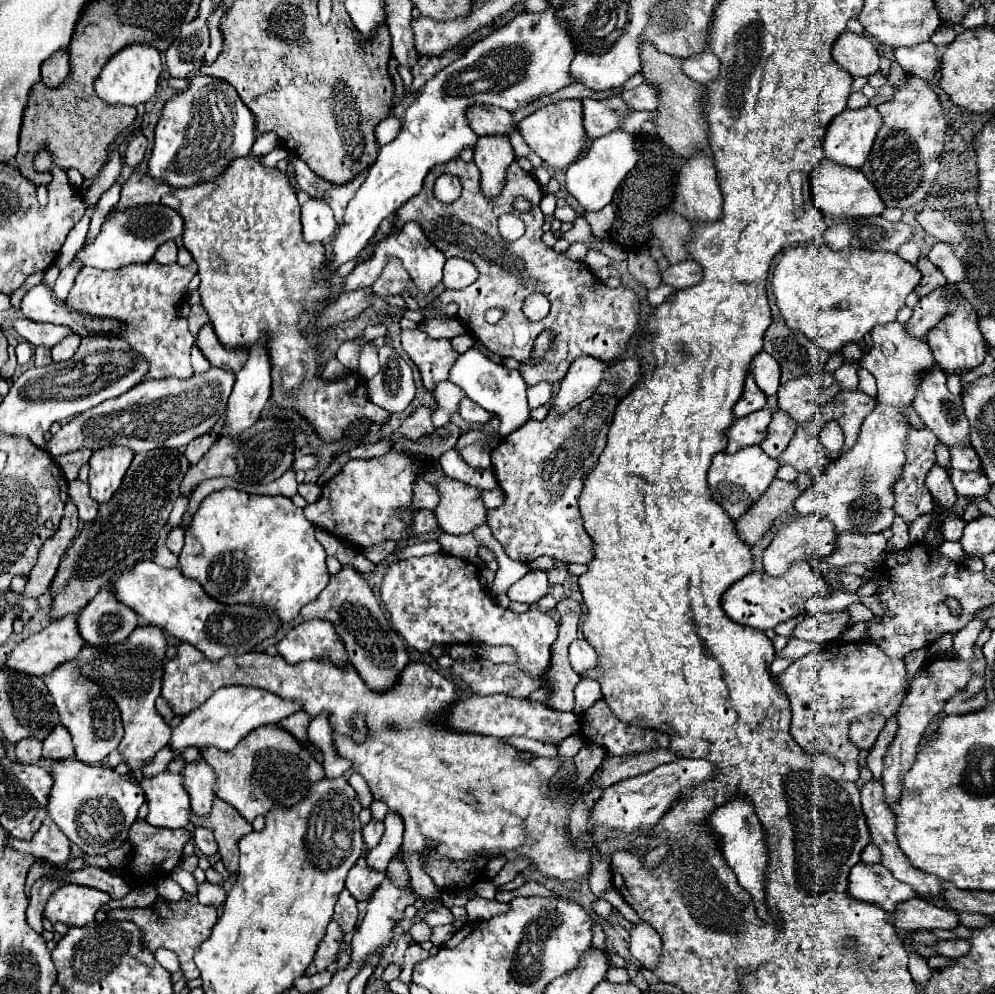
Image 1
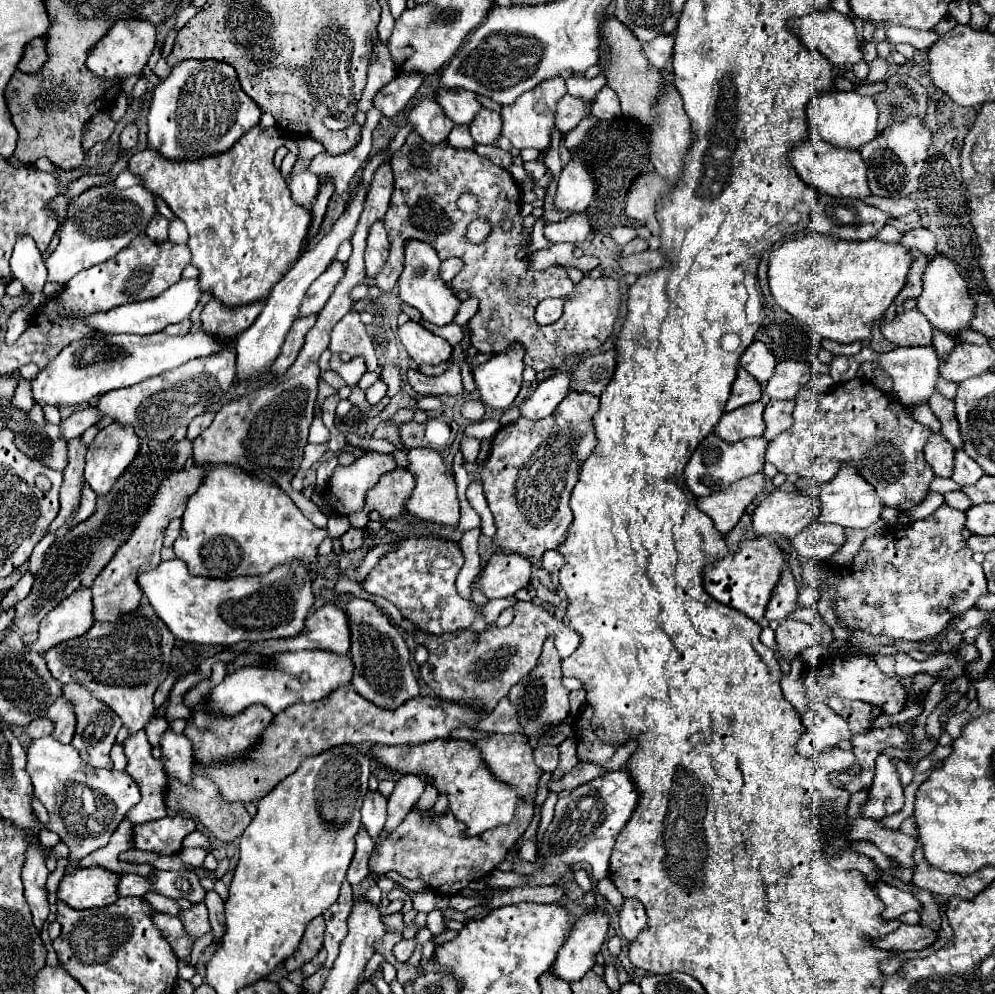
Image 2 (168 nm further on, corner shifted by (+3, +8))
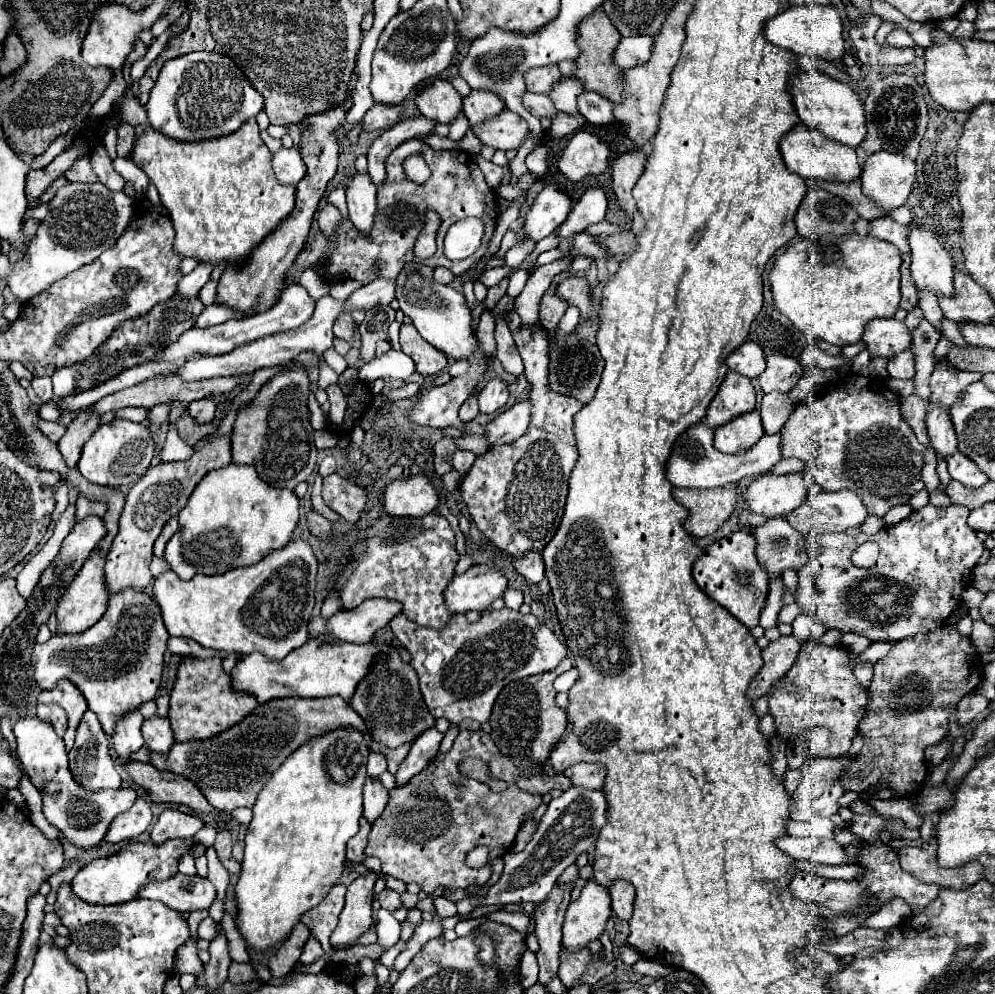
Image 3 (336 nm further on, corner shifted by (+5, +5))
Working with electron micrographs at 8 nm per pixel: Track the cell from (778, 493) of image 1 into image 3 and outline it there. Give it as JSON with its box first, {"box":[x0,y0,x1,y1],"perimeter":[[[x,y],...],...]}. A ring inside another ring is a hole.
{"box":[673,485,737,537],"perimeter":[[[725,485],[719,489],[673,489],[673,497],[681,503],[689,515],[683,521],[685,531],[691,537],[707,537],[715,533],[735,507],[737,485]]]}

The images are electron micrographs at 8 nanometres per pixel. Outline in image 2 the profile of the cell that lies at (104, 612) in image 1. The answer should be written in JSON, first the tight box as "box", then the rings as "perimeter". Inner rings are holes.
{"box":[91,466,207,622],"perimeter":[[[191,466],[189,470],[177,470],[167,480],[161,482],[161,486],[155,494],[155,500],[151,502],[151,508],[139,520],[129,542],[125,542],[121,546],[121,550],[117,550],[117,556],[113,556],[113,562],[109,562],[109,566],[105,566],[105,570],[101,570],[101,574],[95,578],[95,582],[91,586],[93,618],[97,622],[115,622],[121,614],[129,614],[139,606],[143,592],[137,584],[137,574],[141,570],[151,570],[157,566],[157,562],[161,562],[161,546],[163,546],[165,528],[173,518],[183,516],[189,496],[199,488],[199,484],[203,480],[205,468],[207,466]]]}

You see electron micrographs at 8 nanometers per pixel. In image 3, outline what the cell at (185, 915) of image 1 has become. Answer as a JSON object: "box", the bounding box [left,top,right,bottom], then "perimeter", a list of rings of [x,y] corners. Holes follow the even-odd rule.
{"box":[199,917,217,941],"perimeter":[[[207,917],[207,919],[203,919],[201,923],[199,923],[199,939],[205,939],[205,941],[213,941],[215,937],[217,937],[217,923],[211,919],[211,917]]]}

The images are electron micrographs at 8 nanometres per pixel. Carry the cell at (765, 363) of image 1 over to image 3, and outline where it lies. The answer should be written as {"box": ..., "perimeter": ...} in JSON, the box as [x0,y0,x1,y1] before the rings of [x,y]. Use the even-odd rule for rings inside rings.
{"box":[725,341,765,379],"perimeter":[[[745,341],[725,359],[725,363],[729,369],[747,375],[749,379],[755,379],[765,369],[765,355],[757,343]]]}

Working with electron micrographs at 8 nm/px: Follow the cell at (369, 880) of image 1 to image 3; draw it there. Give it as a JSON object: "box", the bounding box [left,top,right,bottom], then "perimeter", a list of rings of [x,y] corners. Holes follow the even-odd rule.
{"box":[347,817,371,863],"perimeter":[[[365,817],[359,821],[359,825],[361,825],[359,833],[347,841],[347,859],[353,861],[353,863],[361,863],[363,849],[367,845],[367,835],[369,835],[369,829],[371,829],[371,823]]]}

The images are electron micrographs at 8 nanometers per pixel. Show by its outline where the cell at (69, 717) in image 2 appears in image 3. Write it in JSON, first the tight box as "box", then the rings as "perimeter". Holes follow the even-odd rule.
{"box":[39,681,87,751],"perimeter":[[[59,681],[55,689],[43,691],[39,695],[39,703],[57,703],[67,711],[69,727],[67,727],[63,741],[65,741],[65,749],[71,751],[73,741],[75,741],[75,729],[77,729],[83,713],[87,711],[87,701],[85,701],[83,693],[79,693],[79,689],[75,689],[75,685],[71,685],[71,681]]]}

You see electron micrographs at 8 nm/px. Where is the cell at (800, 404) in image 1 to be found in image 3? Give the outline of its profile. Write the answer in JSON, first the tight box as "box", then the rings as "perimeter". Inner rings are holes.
{"box":[757,355,803,393],"perimeter":[[[769,355],[767,357],[767,369],[757,377],[759,387],[763,393],[779,391],[787,393],[795,387],[795,383],[801,379],[803,369],[801,363],[787,355]]]}

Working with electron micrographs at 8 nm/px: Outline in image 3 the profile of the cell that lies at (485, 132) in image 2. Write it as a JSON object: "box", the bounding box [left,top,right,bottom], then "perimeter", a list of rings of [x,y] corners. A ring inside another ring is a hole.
{"box":[463,89,503,125],"perimeter":[[[473,89],[467,97],[463,97],[463,111],[471,125],[493,119],[503,109],[503,99],[487,89]]]}

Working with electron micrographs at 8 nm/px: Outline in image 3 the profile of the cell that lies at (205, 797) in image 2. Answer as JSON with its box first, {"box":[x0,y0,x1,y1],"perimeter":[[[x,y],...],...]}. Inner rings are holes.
{"box":[125,761,215,815],"perimeter":[[[129,761],[125,771],[149,795],[153,803],[181,803],[191,807],[195,813],[215,815],[215,809],[207,803],[201,791],[189,779],[177,773],[159,771],[151,763],[141,761]]]}

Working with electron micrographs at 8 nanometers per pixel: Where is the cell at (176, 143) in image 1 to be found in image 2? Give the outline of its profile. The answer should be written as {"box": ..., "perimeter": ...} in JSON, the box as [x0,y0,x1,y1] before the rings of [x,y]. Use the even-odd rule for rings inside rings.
{"box":[149,60,261,162],"perimeter":[[[185,60],[173,66],[169,78],[161,80],[151,98],[149,106],[149,146],[157,150],[163,158],[183,162],[183,160],[201,160],[207,156],[227,152],[243,134],[259,124],[261,110],[259,106],[241,90],[235,70],[217,60]]]}

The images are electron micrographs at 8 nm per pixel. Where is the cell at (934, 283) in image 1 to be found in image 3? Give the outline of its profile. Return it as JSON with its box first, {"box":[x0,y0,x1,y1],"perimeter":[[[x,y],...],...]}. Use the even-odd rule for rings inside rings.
{"box":[901,253,917,311],"perimeter":[[[905,253],[901,263],[901,309],[905,311],[913,311],[917,307],[917,289],[915,283],[911,281],[909,265],[911,265],[911,255]]]}

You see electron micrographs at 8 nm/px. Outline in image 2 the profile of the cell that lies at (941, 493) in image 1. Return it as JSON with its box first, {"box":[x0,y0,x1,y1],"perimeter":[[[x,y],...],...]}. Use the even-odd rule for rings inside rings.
{"box":[925,434,953,478],"perimeter":[[[931,434],[925,446],[925,460],[939,478],[951,478],[953,474],[953,446],[943,438],[943,434]]]}

